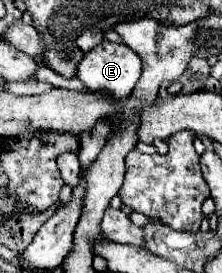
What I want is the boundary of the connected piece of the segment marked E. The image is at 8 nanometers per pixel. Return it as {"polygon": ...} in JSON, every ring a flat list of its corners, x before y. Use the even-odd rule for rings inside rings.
{"polygon":[[103,41,95,49,91,49,83,61,79,63,77,77,85,83,85,87,93,93,109,95,115,99,123,99,131,95,131,89,141,77,141,59,135,51,131,51,127,45,115,45,111,41]]}

